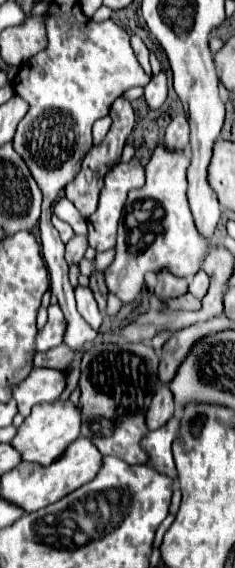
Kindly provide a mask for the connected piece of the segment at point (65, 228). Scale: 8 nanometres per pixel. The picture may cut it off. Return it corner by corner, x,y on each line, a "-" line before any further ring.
52,214
52,224
54,224
54,228
60,232
60,238
62,238
62,242
68,242
68,240
75,236
70,224
62,222
62,220
60,220
56,214

